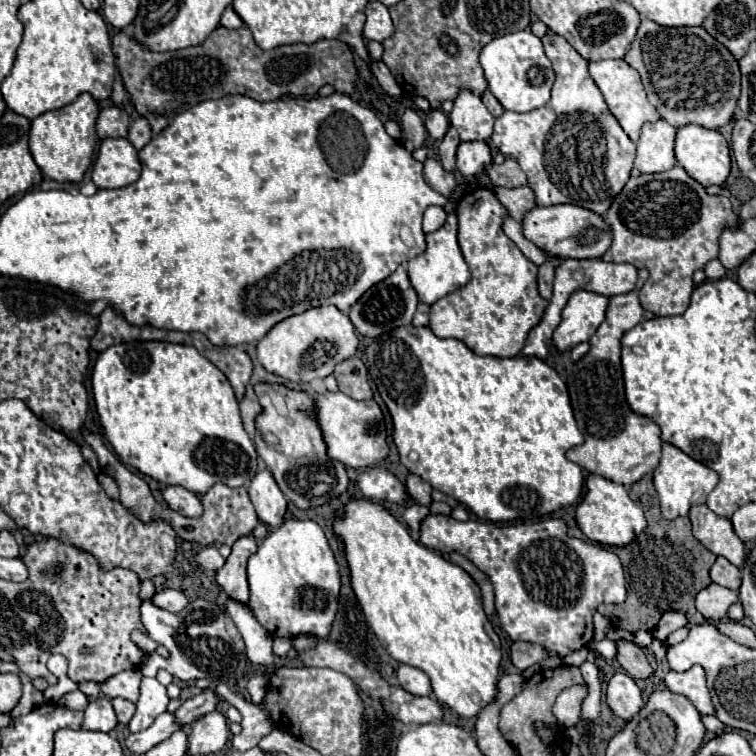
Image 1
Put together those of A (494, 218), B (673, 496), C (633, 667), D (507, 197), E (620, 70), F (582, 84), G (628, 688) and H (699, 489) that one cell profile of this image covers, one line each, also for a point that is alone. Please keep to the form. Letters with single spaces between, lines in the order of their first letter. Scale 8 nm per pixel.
A
B H
C
D
E
F
G

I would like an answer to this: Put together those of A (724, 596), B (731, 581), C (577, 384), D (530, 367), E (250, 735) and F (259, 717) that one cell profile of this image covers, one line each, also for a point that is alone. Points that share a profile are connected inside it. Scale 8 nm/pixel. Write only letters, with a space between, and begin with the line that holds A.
A
B
C
D
E F

